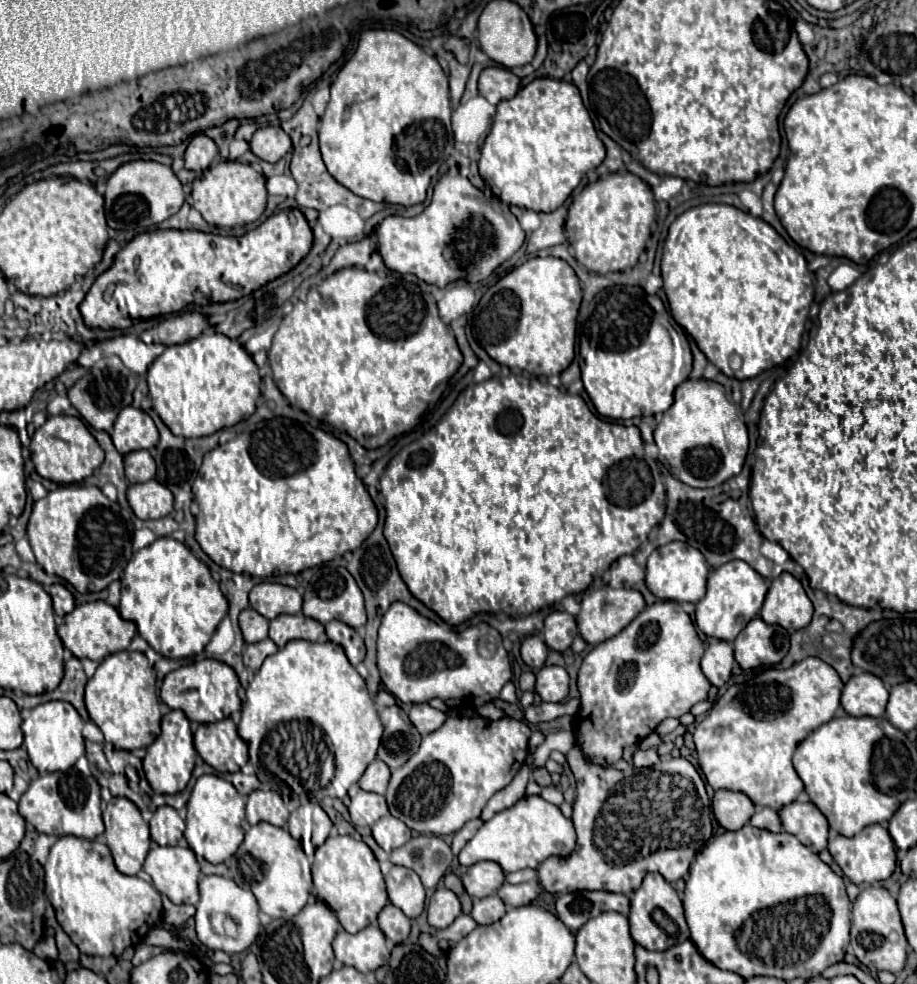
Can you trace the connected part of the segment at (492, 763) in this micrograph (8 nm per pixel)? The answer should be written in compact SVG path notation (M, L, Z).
M450 716L438 730L422 736L418 752L404 766L392 770L392 778L386 792L390 814L420 834L442 836L458 832L468 820L478 818L486 802L498 790L508 786L516 772L524 766L530 736L532 730L528 728L528 724L510 716L502 716L498 720L488 720L482 716Z

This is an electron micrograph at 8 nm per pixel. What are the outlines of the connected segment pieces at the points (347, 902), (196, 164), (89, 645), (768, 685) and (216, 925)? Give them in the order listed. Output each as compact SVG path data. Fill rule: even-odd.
M330 836L320 848L316 848L312 878L314 896L334 910L336 918L350 934L356 934L362 928L376 924L378 912L388 902L384 876L380 872L376 856L362 840L354 840L352 836Z
M196 134L184 152L186 168L188 170L206 170L216 154L218 154L218 146L214 144L214 140L204 134Z
M104 600L86 602L82 606L76 606L74 612L64 616L64 622L58 626L58 636L62 638L64 646L76 656L76 658L90 658L94 662L102 662L108 654L126 650L130 646L130 640L136 634L136 624L124 620L114 606L110 606Z
M804 658L790 668L764 666L758 668L758 682L744 682L730 686L706 714L704 720L696 724L694 742L698 764L714 790L736 790L744 792L756 806L768 806L774 810L784 808L794 802L802 792L804 784L792 766L792 754L796 746L818 726L826 724L840 706L842 680L838 672L820 658Z
M202 876L200 882L200 902L196 906L196 934L198 940L210 950L222 950L226 954L240 954L244 952L260 932L260 918L258 918L258 902L250 890L240 888L234 880L224 876ZM232 920L238 926L238 938L230 938L224 932L224 922Z

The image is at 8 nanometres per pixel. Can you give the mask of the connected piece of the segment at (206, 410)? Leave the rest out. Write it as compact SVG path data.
M208 330L198 338L192 338L184 344L172 344L166 348L162 356L158 356L146 374L148 394L152 398L154 412L162 418L162 422L176 436L194 438L194 436L210 436L220 428L228 428L246 420L256 410L256 400L260 396L260 374L252 356L244 350L236 340L218 334L216 330Z

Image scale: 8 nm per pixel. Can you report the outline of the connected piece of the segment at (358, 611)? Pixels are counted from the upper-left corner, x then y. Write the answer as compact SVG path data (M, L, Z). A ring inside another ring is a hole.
M324 564L324 566L314 570L314 576L304 592L302 612L304 612L304 616L314 618L322 624L326 624L330 620L342 620L350 628L360 628L362 624L366 624L366 610L364 610L362 592L360 592L356 580L352 578L352 574L342 566Z

